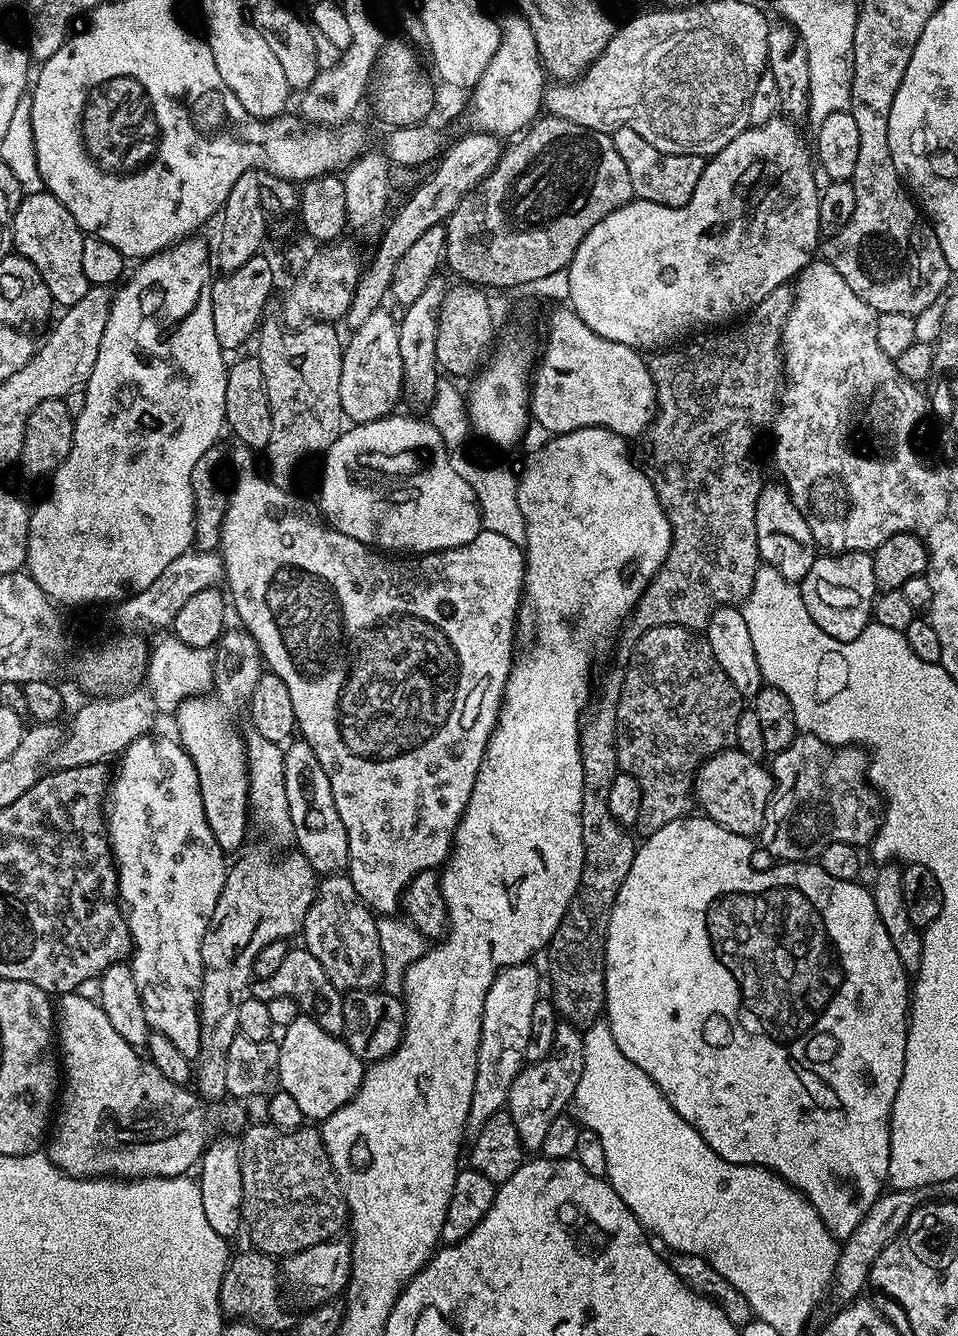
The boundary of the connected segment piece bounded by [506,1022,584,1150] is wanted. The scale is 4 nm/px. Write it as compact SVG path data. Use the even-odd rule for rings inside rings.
M569 1022L557 1023L554 1046L550 1046L550 1054L546 1054L546 1058L541 1060L525 1063L518 1078L514 1078L506 1110L510 1118L514 1118L518 1138L525 1150L539 1150L546 1138L546 1129L550 1127L550 1122L565 1115L567 1108L564 1107L573 1103L578 1078L582 1078L583 1046L584 1037L579 1027Z

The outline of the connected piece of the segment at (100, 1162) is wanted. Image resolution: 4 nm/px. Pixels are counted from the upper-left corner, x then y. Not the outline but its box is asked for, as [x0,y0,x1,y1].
[46,992,214,1178]

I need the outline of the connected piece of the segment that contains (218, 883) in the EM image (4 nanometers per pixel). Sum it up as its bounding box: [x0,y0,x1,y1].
[102,734,228,1061]

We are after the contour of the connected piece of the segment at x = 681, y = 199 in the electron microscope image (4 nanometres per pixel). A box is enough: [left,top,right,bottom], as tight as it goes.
[611,128,706,208]

